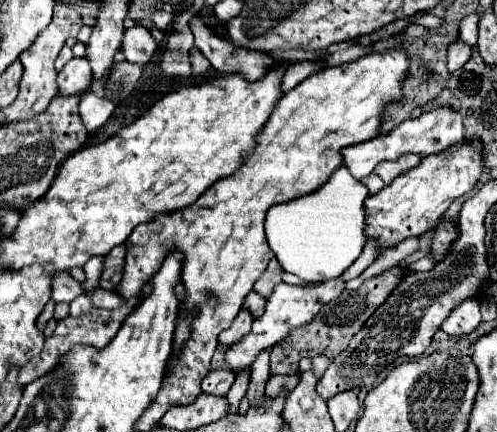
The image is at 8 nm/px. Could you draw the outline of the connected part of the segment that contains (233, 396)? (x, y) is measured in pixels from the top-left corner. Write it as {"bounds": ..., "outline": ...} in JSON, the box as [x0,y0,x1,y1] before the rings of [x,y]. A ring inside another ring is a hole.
{"bounds":[226,374,248,414],"outline":[[[242,374],[242,378],[236,378],[236,382],[232,384],[232,388],[230,388],[230,392],[226,394],[226,398],[228,398],[228,402],[230,402],[230,412],[228,414],[234,414],[234,412],[238,412],[238,406],[240,406],[240,400],[244,398],[244,394],[246,394],[246,390],[248,390],[248,376],[246,374]]]}

